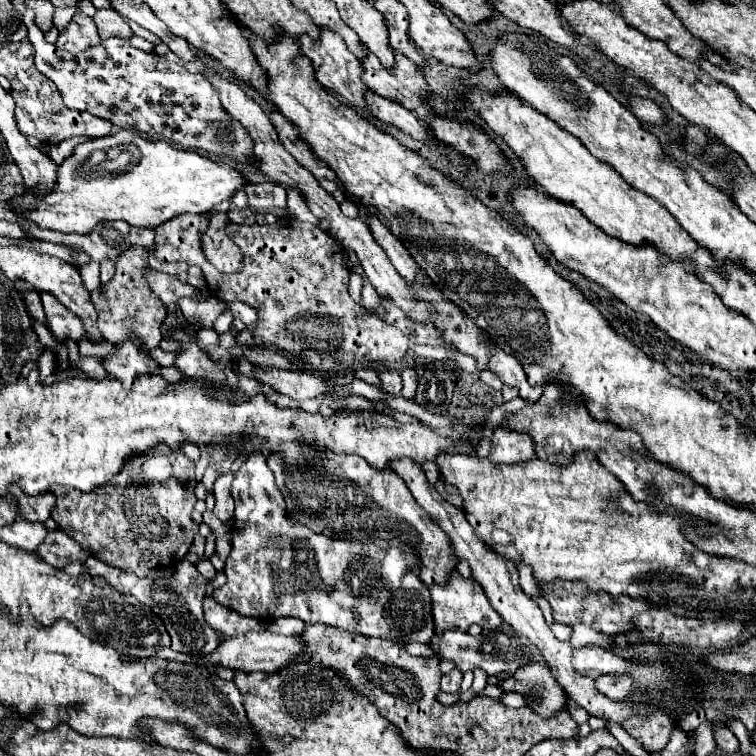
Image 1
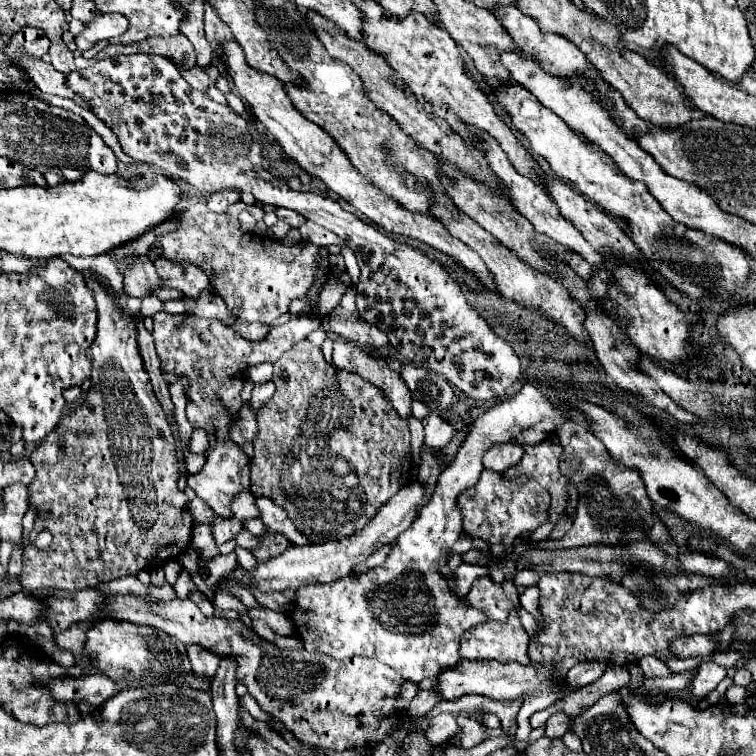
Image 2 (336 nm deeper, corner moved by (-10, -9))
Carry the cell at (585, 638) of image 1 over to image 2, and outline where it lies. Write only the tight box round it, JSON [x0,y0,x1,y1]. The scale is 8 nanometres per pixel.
[639,656,669,677]

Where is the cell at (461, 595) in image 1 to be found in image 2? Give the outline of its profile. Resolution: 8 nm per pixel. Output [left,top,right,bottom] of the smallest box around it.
[459,613,529,665]

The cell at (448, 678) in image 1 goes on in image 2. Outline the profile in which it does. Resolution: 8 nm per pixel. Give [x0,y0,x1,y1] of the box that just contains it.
[425,713,459,745]

